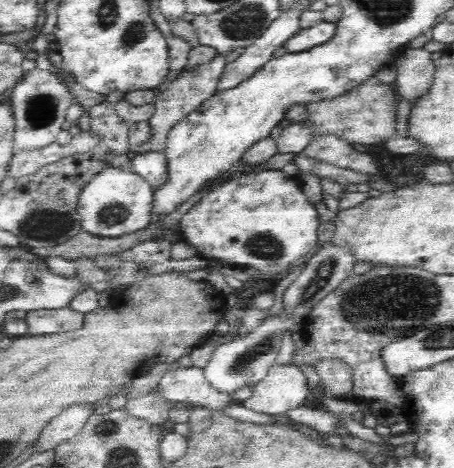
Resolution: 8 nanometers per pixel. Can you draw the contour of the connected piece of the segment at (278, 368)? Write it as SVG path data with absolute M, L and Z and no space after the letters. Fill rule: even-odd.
M274 364L268 376L252 386L252 396L240 403L250 410L272 416L284 415L287 410L302 406L311 395L300 369L296 365Z

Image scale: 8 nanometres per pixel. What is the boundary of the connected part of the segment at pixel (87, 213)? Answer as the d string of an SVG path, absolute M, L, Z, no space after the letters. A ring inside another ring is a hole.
M113 166L104 167L79 190L75 214L84 232L102 238L116 238L148 226L152 195L152 185L134 171Z

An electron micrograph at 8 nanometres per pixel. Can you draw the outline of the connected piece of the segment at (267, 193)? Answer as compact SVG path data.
M265 169L234 176L207 193L181 218L178 231L182 240L194 246L197 255L210 263L255 268L262 279L275 279L283 276L291 263L304 259L317 245L316 232L320 223L316 208L310 203L296 178L289 177L282 170Z

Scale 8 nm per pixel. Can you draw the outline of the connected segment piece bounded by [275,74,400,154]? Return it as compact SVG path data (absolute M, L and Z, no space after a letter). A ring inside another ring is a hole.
M378 74L368 75L362 82L356 86L350 87L343 93L338 93L330 98L312 99L305 102L306 118L304 120L292 121L286 128L282 129L281 135L275 139L278 154L300 154L306 150L312 143L314 138L322 135L334 135L340 137L348 144L363 144L366 147L372 144L382 144L398 134L398 105L400 95L398 95L398 87L396 82L382 81Z

